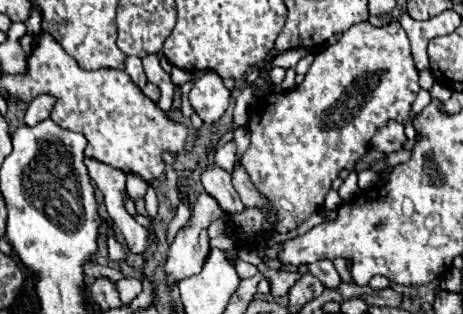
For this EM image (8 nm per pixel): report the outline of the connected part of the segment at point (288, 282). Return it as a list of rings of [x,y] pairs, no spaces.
[[[262,262],[258,264],[258,268],[260,268],[260,272],[264,274],[264,278],[270,280],[270,284],[272,284],[272,294],[274,294],[274,296],[282,296],[282,294],[286,294],[286,292],[292,288],[292,284],[300,278],[300,274],[272,270],[272,268],[268,268],[268,266],[262,264]]]

